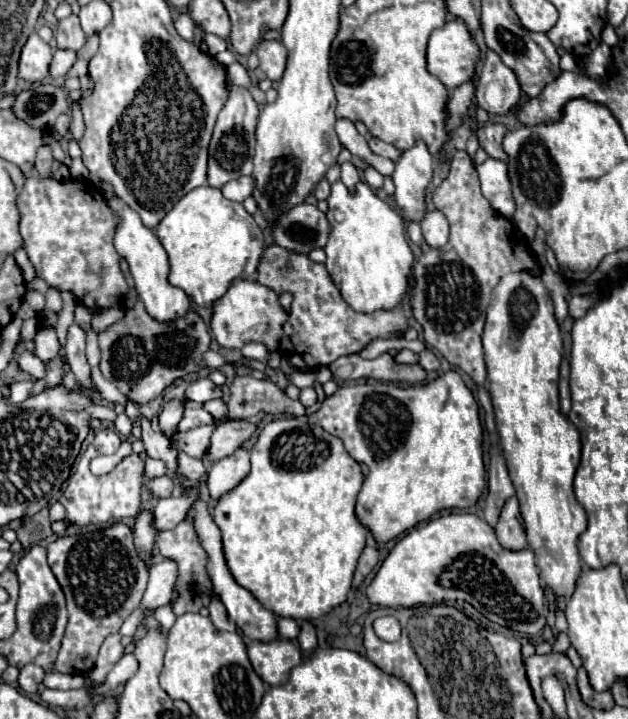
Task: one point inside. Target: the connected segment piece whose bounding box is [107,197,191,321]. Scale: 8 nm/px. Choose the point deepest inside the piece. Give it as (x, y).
(139, 246)

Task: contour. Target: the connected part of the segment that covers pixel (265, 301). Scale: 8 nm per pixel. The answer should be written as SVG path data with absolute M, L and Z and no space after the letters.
M249 279L233 281L227 293L211 305L211 313L213 313L211 331L217 343L225 349L241 349L245 343L259 341L259 343L265 343L269 351L277 351L281 327L287 321L287 315L277 295L269 287L263 287L261 283L249 281Z

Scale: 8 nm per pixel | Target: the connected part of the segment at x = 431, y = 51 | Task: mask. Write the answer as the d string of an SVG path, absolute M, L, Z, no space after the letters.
M461 19L447 21L443 27L435 29L427 43L427 71L435 75L447 89L455 89L457 85L469 81L475 73L475 61L479 57L479 47L473 41Z

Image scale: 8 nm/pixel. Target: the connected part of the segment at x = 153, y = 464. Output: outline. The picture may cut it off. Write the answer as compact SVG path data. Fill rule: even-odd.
M145 459L145 473L149 475L149 477L159 477L159 475L165 475L165 465L163 465L163 461L159 461L159 459Z

